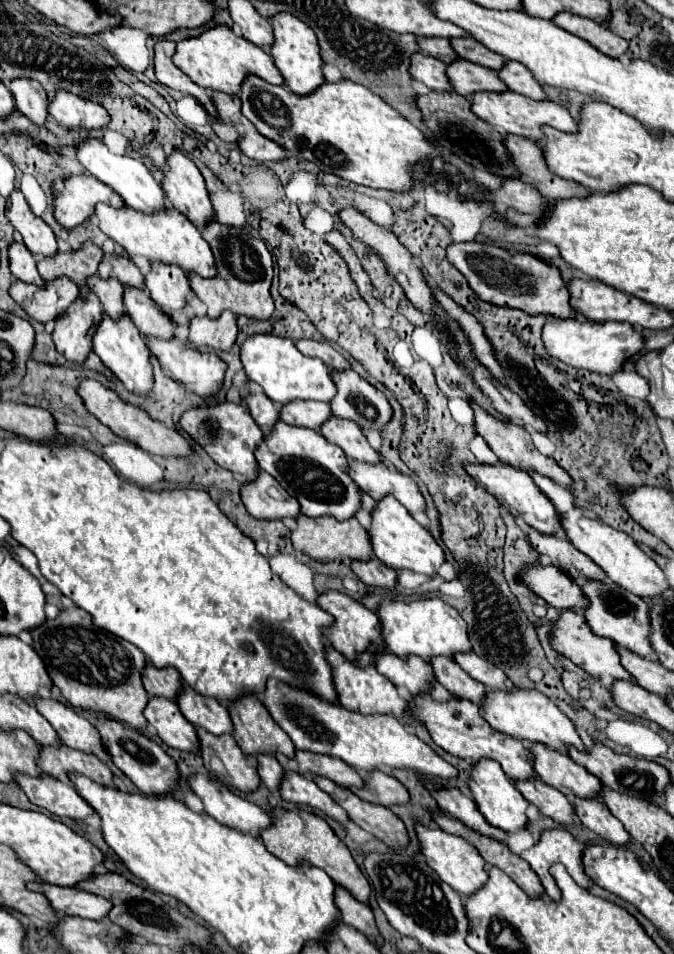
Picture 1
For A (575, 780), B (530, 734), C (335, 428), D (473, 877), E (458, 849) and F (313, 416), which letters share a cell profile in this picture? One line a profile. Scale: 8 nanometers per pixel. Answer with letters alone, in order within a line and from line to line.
A
B
C
D E
F

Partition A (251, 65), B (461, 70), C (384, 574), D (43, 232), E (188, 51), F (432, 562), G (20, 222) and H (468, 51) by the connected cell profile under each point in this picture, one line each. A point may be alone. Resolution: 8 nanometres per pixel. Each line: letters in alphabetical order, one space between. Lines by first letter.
A E
B
C
D G
F
H

